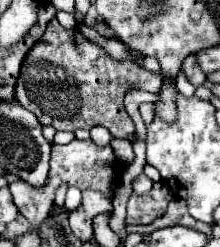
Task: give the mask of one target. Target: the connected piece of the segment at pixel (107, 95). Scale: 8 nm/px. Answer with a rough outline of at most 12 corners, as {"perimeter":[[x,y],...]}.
{"perimeter":[[52,19],[16,101],[56,131],[126,139],[132,89],[162,77]]}

